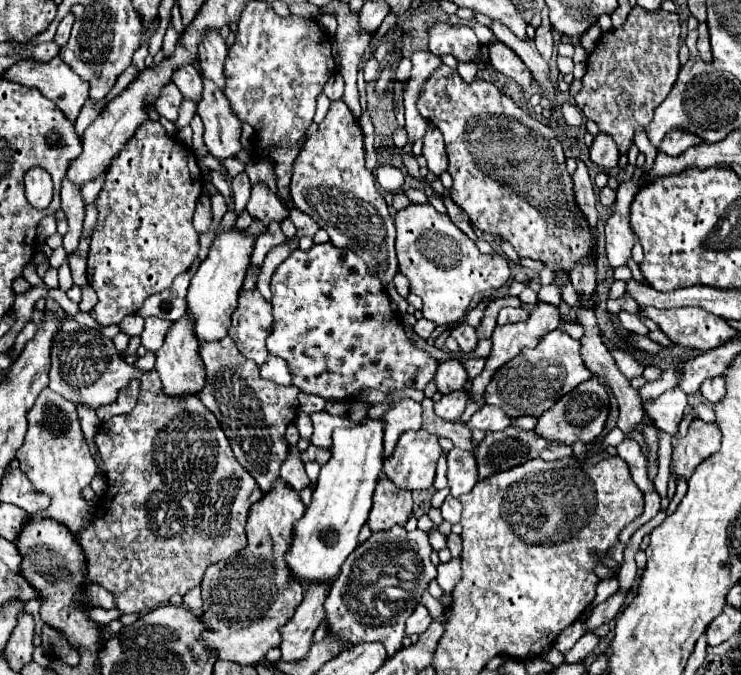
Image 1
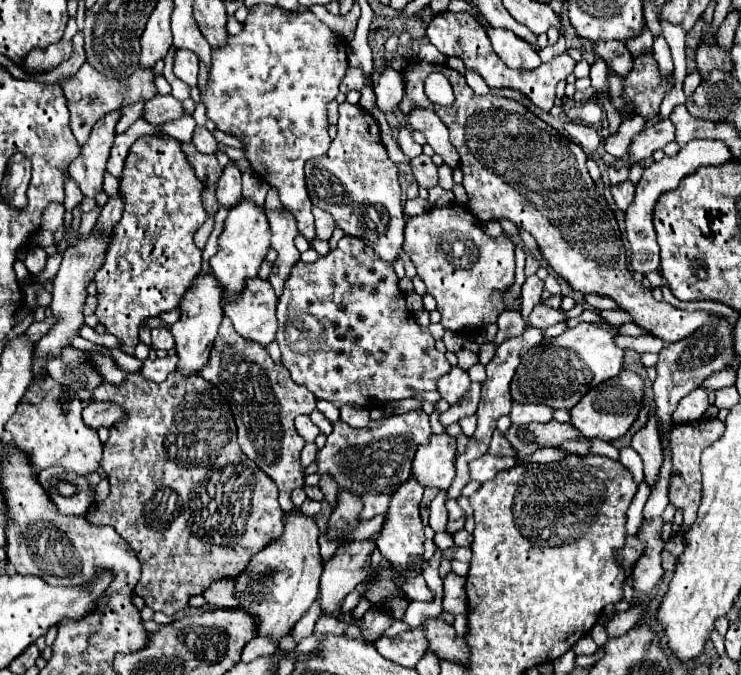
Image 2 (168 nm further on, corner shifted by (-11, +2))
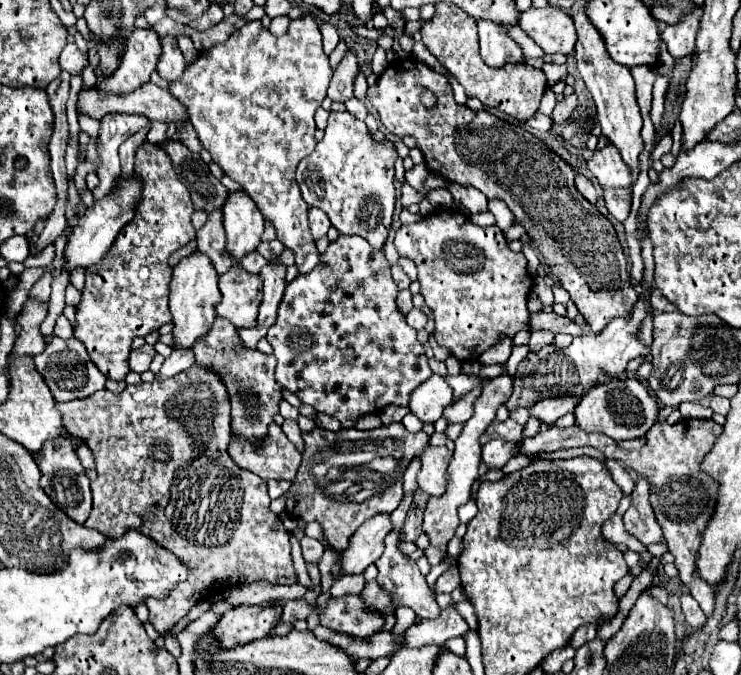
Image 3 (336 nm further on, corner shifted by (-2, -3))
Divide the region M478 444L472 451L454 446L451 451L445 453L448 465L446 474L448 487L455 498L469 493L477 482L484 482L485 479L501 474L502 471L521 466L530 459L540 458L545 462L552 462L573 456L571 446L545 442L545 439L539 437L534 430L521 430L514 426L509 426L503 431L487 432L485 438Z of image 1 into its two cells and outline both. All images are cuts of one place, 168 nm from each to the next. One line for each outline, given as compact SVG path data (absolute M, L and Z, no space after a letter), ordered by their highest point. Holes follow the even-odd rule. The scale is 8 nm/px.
M509 426L503 431L487 432L485 438L474 448L474 460L478 469L478 482L492 478L493 475L501 474L512 467L521 466L530 459L540 458L545 462L552 462L556 459L564 459L573 456L571 446L562 446L560 443L545 442L534 430L521 430Z
M452 447L451 451L445 453L447 458L447 479L450 493L458 498L469 493L477 484L477 465L474 460L474 450L462 450L459 447Z

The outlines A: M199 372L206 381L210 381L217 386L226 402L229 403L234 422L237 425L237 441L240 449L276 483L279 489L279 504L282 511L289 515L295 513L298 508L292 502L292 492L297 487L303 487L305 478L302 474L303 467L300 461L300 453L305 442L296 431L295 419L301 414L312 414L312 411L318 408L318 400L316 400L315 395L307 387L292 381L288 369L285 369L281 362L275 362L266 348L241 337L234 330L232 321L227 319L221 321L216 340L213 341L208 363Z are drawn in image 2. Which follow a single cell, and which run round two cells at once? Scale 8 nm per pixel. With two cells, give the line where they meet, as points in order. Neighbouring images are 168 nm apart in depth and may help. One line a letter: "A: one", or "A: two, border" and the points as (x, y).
A: one

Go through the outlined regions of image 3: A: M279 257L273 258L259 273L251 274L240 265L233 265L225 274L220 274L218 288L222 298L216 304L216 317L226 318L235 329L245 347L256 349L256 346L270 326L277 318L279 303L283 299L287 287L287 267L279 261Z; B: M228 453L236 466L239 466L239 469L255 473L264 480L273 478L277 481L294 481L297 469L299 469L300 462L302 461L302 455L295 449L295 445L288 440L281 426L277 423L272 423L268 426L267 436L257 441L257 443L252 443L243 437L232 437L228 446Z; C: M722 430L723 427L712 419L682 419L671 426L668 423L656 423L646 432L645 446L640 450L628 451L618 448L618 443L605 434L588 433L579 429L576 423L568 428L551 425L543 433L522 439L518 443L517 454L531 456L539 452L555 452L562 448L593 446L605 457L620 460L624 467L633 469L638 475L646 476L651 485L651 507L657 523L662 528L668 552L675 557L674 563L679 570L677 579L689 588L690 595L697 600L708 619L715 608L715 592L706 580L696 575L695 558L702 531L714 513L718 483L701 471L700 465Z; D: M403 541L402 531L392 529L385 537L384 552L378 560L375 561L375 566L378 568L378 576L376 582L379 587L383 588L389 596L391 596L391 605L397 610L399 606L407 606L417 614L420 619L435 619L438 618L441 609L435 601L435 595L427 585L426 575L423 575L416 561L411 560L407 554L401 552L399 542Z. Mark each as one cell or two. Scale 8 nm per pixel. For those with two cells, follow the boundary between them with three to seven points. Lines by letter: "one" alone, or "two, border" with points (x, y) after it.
A: two, border (258, 273), (261, 278), (261, 300), (257, 310), (255, 325), (238, 329)
B: one
C: one
D: one

